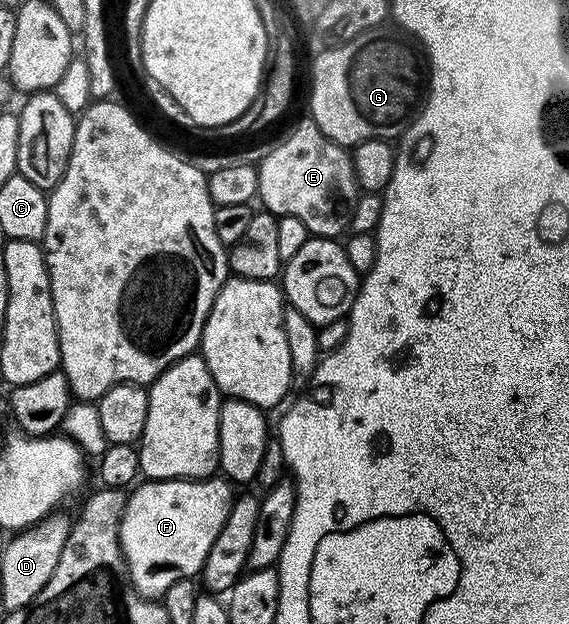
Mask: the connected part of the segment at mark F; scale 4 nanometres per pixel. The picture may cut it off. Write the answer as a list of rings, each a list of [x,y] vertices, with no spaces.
[[[223,478],[147,480],[128,495],[119,541],[127,573],[141,595],[161,598],[173,582],[200,575],[206,555],[230,512],[233,501],[230,487]]]

